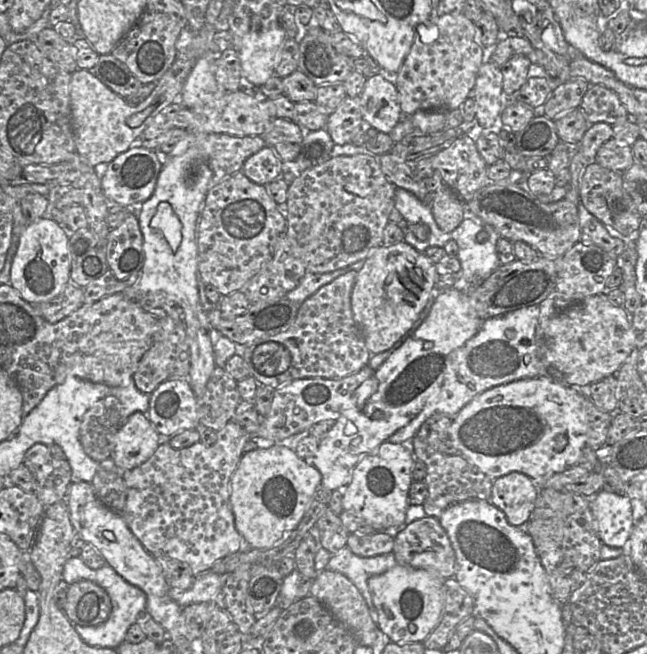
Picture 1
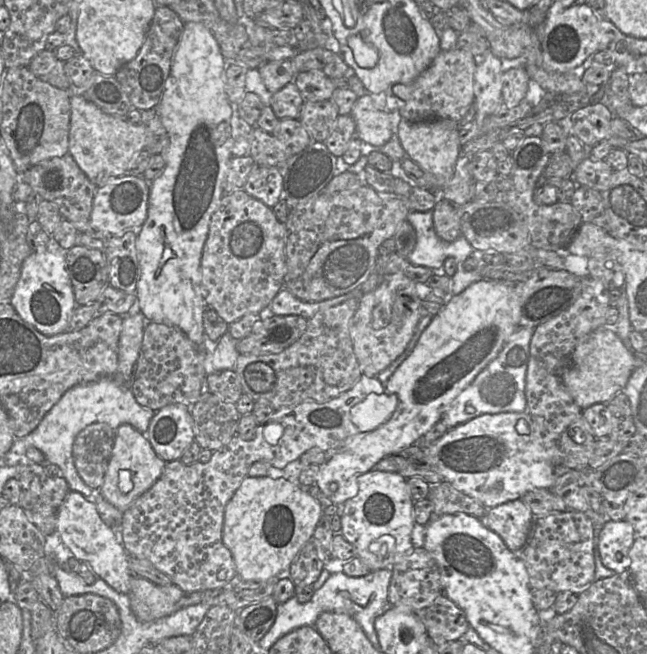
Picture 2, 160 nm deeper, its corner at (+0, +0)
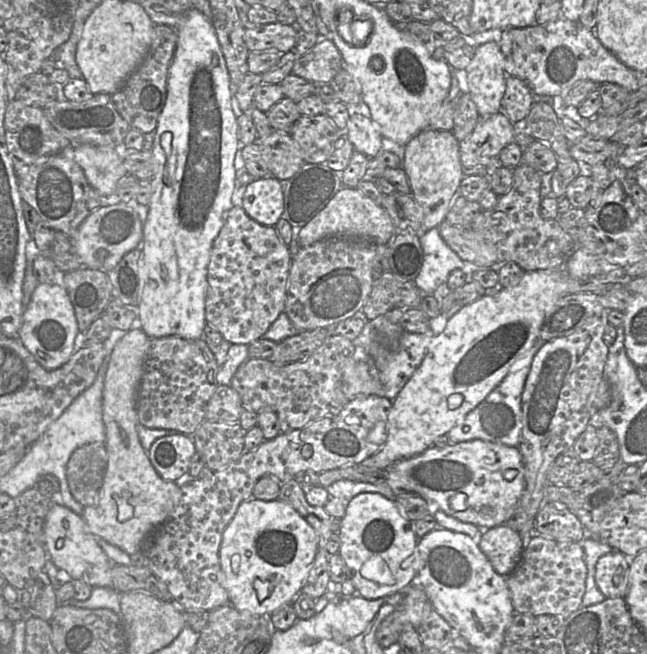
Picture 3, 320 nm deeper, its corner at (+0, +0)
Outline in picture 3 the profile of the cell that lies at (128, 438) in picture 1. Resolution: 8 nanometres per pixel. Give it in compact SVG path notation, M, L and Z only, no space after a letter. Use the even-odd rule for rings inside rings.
M131 328L115 344L103 388L103 421L107 468L94 504L84 508L87 530L130 556L139 554L152 533L163 524L180 501L179 486L164 480L143 449L137 432L138 388L150 337L141 328Z

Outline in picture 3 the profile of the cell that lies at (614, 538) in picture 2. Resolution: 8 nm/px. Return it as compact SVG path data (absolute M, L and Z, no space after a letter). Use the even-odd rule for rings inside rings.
M612 549L599 558L596 565L595 581L605 598L625 597L628 570L629 564L626 556L617 550Z

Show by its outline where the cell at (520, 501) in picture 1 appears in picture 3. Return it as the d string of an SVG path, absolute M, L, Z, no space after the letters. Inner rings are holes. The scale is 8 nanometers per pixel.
M505 524L487 529L478 545L493 569L504 577L515 570L524 551L523 537Z

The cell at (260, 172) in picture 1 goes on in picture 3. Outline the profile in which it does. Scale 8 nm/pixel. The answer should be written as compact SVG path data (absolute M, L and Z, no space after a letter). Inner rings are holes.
M268 175L250 183L244 191L242 207L256 222L275 227L284 210L284 197L279 180Z

